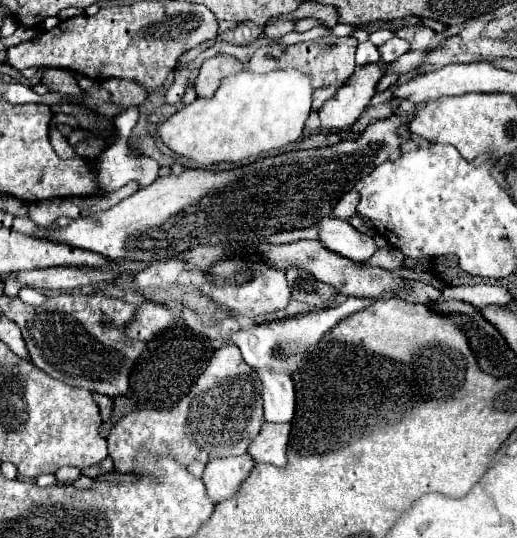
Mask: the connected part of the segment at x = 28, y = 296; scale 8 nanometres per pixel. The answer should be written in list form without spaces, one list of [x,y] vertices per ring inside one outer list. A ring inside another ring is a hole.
[[[22,288],[20,294],[18,294],[18,298],[20,298],[24,304],[32,304],[32,306],[40,306],[40,304],[44,304],[44,300],[46,300],[46,296],[44,296],[40,290],[36,290],[36,288]]]

